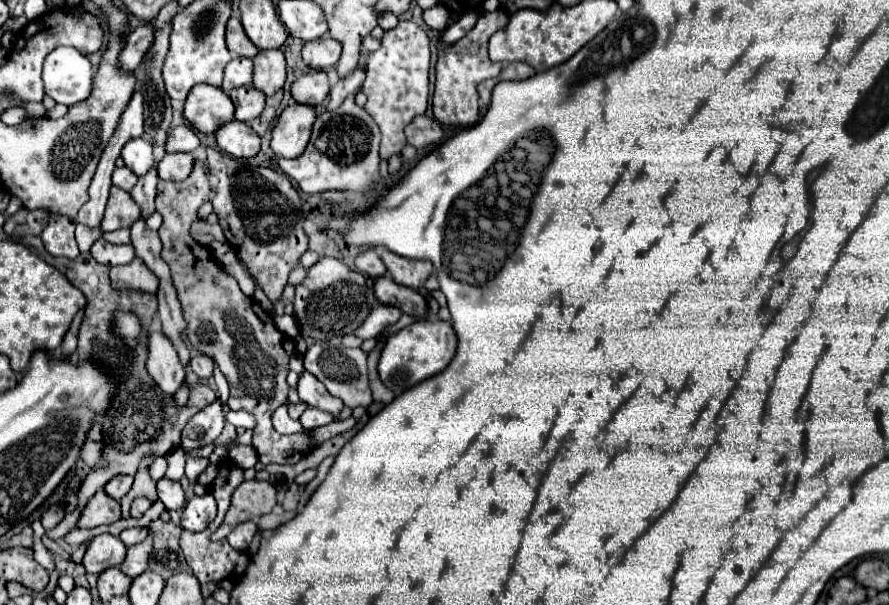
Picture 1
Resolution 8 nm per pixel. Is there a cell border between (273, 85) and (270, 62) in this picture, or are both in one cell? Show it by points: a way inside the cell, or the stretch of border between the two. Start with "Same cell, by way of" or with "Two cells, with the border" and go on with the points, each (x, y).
Same cell, by way of (273, 72)

